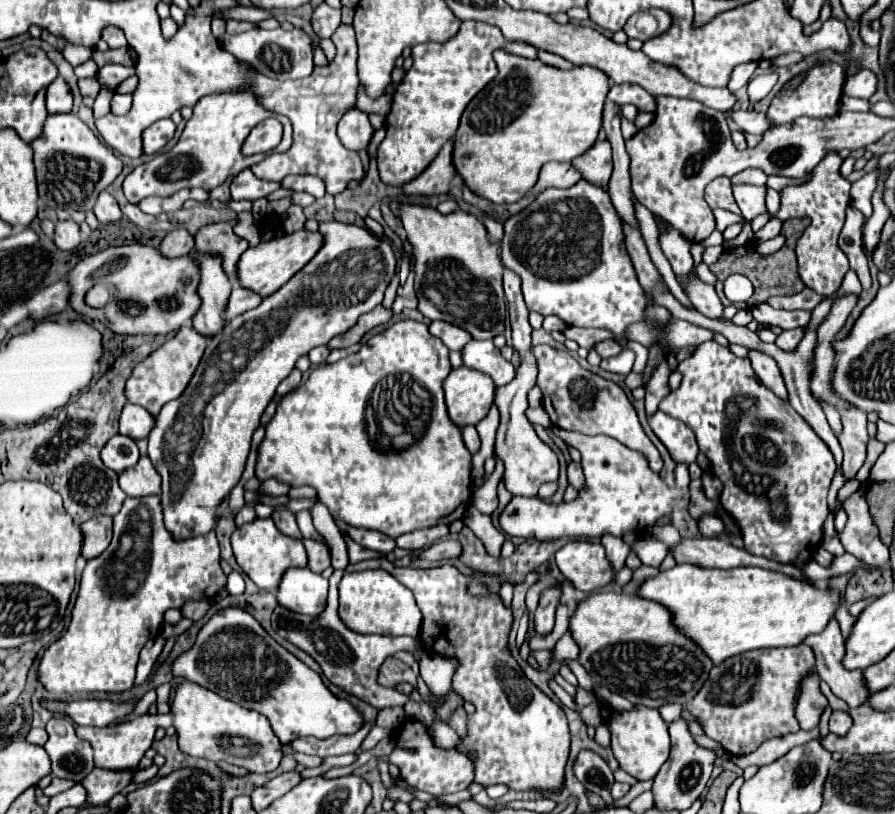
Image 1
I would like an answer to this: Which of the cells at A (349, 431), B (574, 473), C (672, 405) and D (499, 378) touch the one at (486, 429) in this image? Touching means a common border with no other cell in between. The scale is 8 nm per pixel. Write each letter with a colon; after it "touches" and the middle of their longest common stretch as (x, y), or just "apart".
A: touches (472, 466)
B: apart
C: apart
D: apart

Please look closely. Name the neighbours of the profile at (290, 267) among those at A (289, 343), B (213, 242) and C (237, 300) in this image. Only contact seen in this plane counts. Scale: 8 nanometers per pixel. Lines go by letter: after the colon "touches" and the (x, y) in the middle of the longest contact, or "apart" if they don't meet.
A: touches (301, 267)
B: touches (237, 263)
C: touches (249, 290)

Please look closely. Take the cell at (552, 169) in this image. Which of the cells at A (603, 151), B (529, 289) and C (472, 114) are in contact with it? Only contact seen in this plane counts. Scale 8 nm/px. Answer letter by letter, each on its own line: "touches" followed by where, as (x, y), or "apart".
A: touches (576, 169)
B: touches (559, 187)
C: touches (540, 170)

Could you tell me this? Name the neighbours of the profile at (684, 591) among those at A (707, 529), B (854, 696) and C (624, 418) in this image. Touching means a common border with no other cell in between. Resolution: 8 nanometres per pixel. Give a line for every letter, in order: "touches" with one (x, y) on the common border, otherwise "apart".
A: apart
B: touches (818, 632)
C: apart

